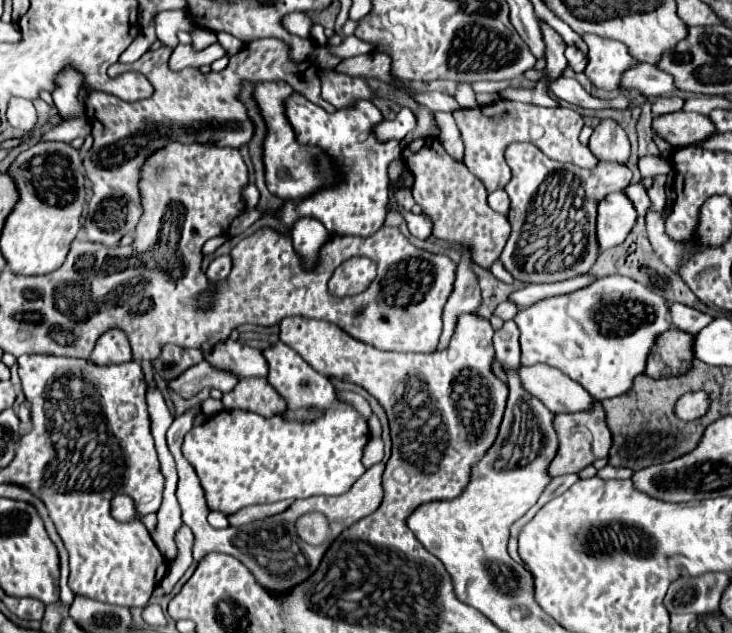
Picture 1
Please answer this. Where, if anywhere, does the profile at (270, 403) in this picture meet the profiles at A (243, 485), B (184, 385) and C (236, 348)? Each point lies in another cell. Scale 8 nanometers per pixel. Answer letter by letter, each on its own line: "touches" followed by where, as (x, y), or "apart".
A: touches (260, 414)
B: touches (232, 388)
C: touches (252, 377)

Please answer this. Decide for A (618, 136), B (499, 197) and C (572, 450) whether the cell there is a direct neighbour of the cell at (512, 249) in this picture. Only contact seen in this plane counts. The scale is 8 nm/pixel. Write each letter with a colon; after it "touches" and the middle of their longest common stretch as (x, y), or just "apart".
A: touches (612, 161)
B: touches (509, 200)
C: apart

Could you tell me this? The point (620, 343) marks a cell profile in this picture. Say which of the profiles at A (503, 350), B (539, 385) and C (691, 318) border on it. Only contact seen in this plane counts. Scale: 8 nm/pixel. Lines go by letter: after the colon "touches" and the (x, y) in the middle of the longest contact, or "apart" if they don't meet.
A: touches (518, 340)
B: touches (564, 373)
C: touches (669, 317)

